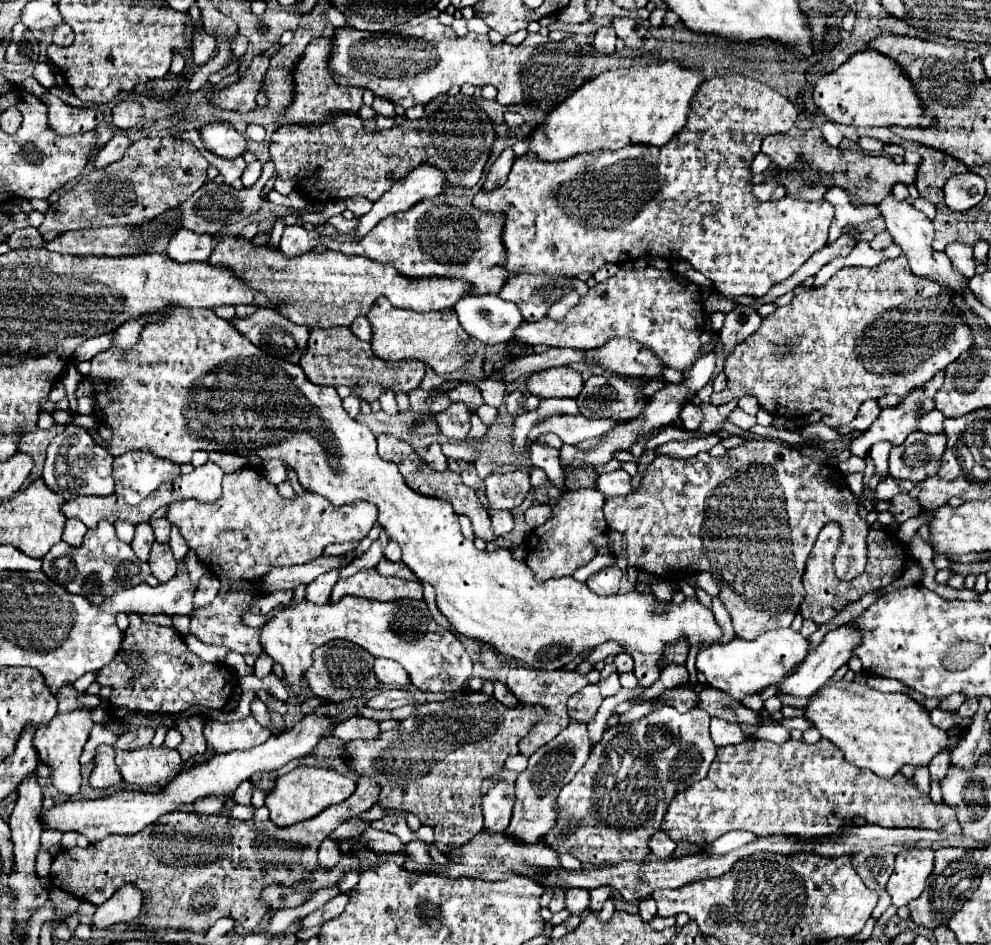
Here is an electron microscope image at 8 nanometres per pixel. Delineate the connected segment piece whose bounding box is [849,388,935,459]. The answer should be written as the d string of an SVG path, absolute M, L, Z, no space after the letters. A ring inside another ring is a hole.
M915 388L897 406L883 408L881 414L879 414L879 418L871 424L871 428L863 436L859 436L857 440L853 440L849 444L849 450L855 456L864 459L865 452L869 452L869 448L875 442L879 442L879 440L887 440L893 446L897 446L913 430L917 430L917 422L919 422L917 412L923 410L927 414L933 408L935 408L935 400L933 398L927 398L923 388Z

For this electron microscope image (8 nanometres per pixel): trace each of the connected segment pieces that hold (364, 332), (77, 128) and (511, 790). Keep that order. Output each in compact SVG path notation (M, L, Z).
M359 316L353 324L351 324L351 330L353 330L353 334L357 334L357 338L361 338L361 340L369 340L371 338L371 324L369 324L369 320L365 318L365 316Z
M53 94L41 96L41 100L47 104L51 128L61 132L61 136L93 130L105 118L105 114L99 108L69 106L69 104L65 104L61 98L57 98Z
M497 780L483 796L485 828L491 832L503 832L511 822L515 804L515 784Z

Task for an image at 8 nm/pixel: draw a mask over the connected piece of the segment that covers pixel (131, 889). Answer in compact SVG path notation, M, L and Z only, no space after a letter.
M123 884L107 902L97 906L93 926L107 928L117 922L131 922L139 916L143 906L143 892L135 884Z

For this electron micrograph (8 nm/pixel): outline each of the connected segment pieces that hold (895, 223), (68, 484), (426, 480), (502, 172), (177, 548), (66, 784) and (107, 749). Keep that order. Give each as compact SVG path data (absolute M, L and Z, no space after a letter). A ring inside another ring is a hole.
M887 194L879 204L875 204L875 208L881 212L881 216L883 216L885 224L887 224L887 230L891 232L895 244L899 244L903 248L903 252L909 256L909 266L917 276L935 278L935 280L939 280L939 284L943 284L951 292L957 292L957 294L963 292L963 280L965 278L959 272L955 272L955 268L947 260L947 254L935 252L931 248L933 222L923 212L915 210L907 200L897 200L893 194Z
M69 424L47 448L43 480L65 500L71 500L73 496L109 496L115 490L111 462L113 456L105 448L101 448L85 428Z
M379 434L379 436L377 436L377 442L379 442L379 456L383 456L383 458L387 458L387 460L393 460L393 462L397 464L399 472L405 476L405 482L407 482L415 492L419 492L419 494L423 494L423 496L443 498L443 500L451 502L451 506L453 506L453 510L455 510L457 514L469 516L469 520L471 520L473 530L475 530L477 536L481 536L481 538L485 538L485 540L489 540L489 542L495 538L493 532L491 532L491 522L489 522L487 510L485 510L483 504L479 502L475 490L469 488L469 486L465 486L465 484L461 482L461 474L459 474L459 472L453 472L453 470L449 470L449 468L447 468L445 472L433 470L427 462L421 460L421 456L419 456L407 442L403 442L403 440L395 438L395 436Z
M505 148L505 150L501 152L501 156L495 160L495 164L491 166L491 170L489 170L489 174L487 174L487 182L485 182L483 188L491 190L491 188L501 186L501 184L507 180L509 172L511 172L513 160L515 160L513 150L511 150L511 148Z
M173 524L173 526L171 526L171 538L169 538L169 546L171 546L171 550L173 550L173 554L175 554L177 562L179 562L179 560L185 556L185 552L187 552L187 548L185 548L185 546L181 548L181 542L185 542L185 540L183 540L183 536L181 536L179 528Z
M79 706L71 712L57 712L49 724L39 726L39 730L35 732L35 750L39 754L39 760L53 768L51 782L59 792L63 792L67 796L77 794L79 786L81 786L79 756L83 752L83 746L89 738L91 728L93 728L91 714L93 714L93 708L87 708L87 706Z
M101 744L95 752L93 758L93 772L89 776L89 784L93 788L107 788L107 786L117 786L121 782L121 774L119 768L113 760L115 752L111 750L111 746Z

